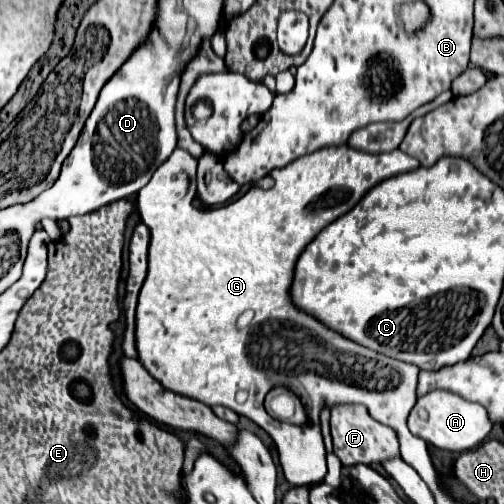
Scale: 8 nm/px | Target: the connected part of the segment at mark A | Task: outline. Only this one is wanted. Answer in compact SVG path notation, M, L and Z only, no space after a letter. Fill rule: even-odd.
M431 390L425 396L421 396L409 414L407 426L411 434L423 438L425 442L441 450L449 450L449 452L467 452L479 446L491 432L487 410L481 404L463 400L461 396L447 392L447 390Z

